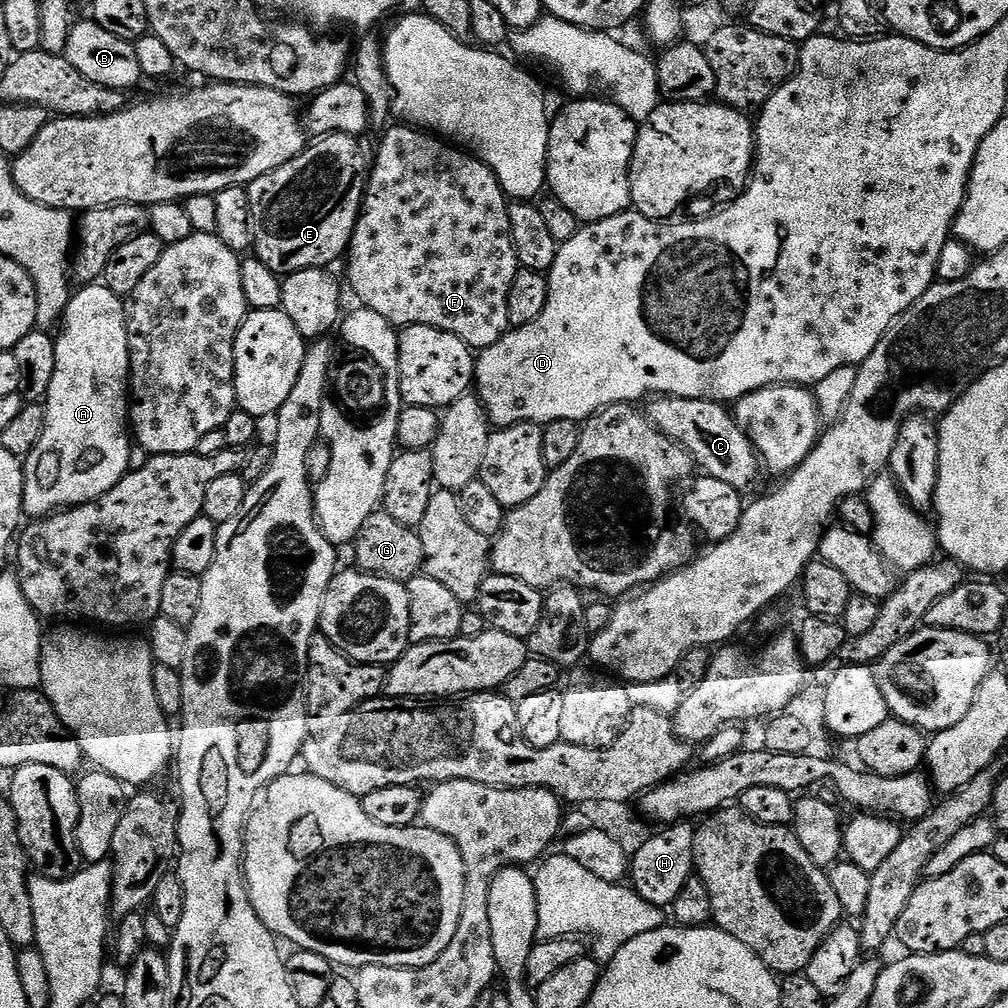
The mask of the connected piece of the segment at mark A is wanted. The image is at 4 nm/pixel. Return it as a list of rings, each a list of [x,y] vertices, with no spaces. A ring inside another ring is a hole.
[[[97,282],[79,289],[80,293],[73,295],[68,301],[68,309],[64,311],[62,323],[58,328],[56,342],[56,361],[54,362],[54,382],[50,382],[50,390],[46,397],[46,426],[42,430],[42,438],[38,438],[38,446],[28,456],[23,457],[24,465],[24,512],[32,518],[43,518],[52,515],[66,508],[74,508],[78,504],[85,504],[91,500],[97,500],[102,494],[106,494],[110,489],[127,476],[129,470],[130,450],[133,448],[133,441],[130,439],[130,377],[128,367],[130,366],[130,354],[128,353],[128,331],[124,321],[125,301],[121,297],[115,296],[103,283]]]

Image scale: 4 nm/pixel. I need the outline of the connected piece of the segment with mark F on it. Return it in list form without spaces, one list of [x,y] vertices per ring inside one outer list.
[[[411,126],[389,127],[380,140],[380,149],[376,152],[376,160],[371,161],[370,171],[366,177],[364,202],[360,206],[360,216],[356,219],[354,234],[348,244],[346,261],[348,260],[348,284],[363,307],[374,310],[374,314],[382,314],[397,329],[409,328],[411,324],[434,326],[438,330],[446,330],[462,342],[466,342],[473,350],[483,350],[494,346],[510,331],[506,302],[510,298],[510,282],[514,282],[521,266],[516,257],[514,242],[510,234],[510,214],[508,213],[509,197],[504,195],[498,178],[488,167],[471,152],[424,130]]]

